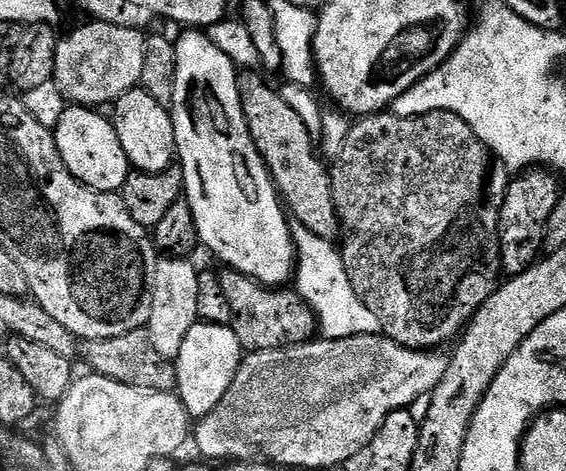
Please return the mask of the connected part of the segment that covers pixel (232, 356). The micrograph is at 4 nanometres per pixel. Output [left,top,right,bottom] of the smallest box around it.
[175,321,244,420]

